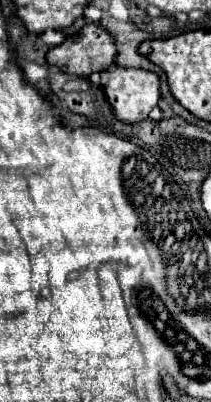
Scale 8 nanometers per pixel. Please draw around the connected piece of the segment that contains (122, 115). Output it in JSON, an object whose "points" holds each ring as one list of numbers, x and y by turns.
{"points":[[115,66,101,72,101,84,113,114,127,124,145,120,161,98,159,76,143,68]]}

